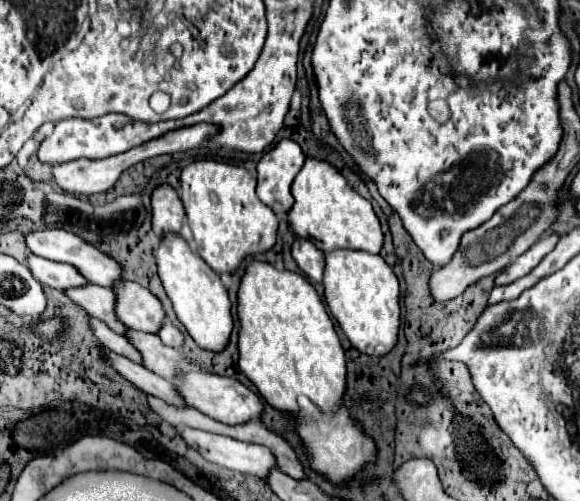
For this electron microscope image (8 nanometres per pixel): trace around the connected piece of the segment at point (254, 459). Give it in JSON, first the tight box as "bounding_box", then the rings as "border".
{"bounding_box":[180,428,278,482],"border":[[[182,428],[180,434],[186,440],[186,444],[198,450],[208,462],[220,464],[240,474],[256,476],[264,482],[268,480],[270,470],[278,466],[274,454],[264,446],[244,444],[228,436],[194,430],[194,428]]]}

